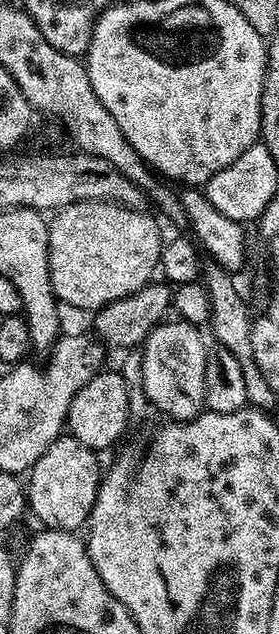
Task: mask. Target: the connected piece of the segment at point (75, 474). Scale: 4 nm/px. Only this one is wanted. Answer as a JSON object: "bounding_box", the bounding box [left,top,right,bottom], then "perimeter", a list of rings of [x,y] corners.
{"bounding_box":[27,435,103,531],"perimeter":[[[71,435],[54,439],[47,451],[39,458],[33,468],[28,470],[27,505],[46,529],[68,529],[77,531],[88,522],[89,513],[101,486],[103,465],[97,462],[98,454],[79,443]]]}

